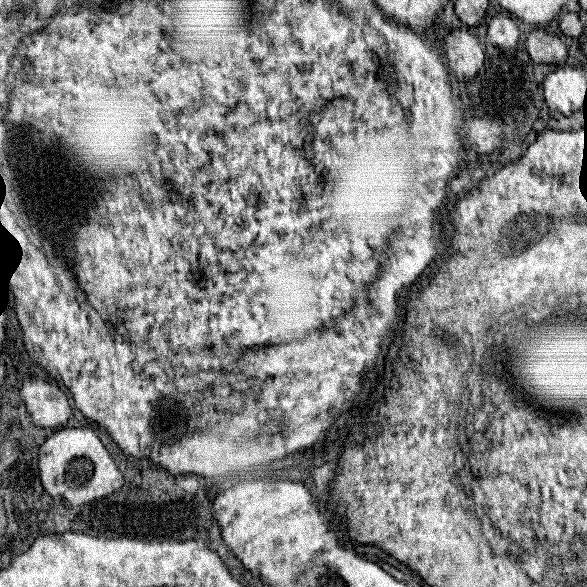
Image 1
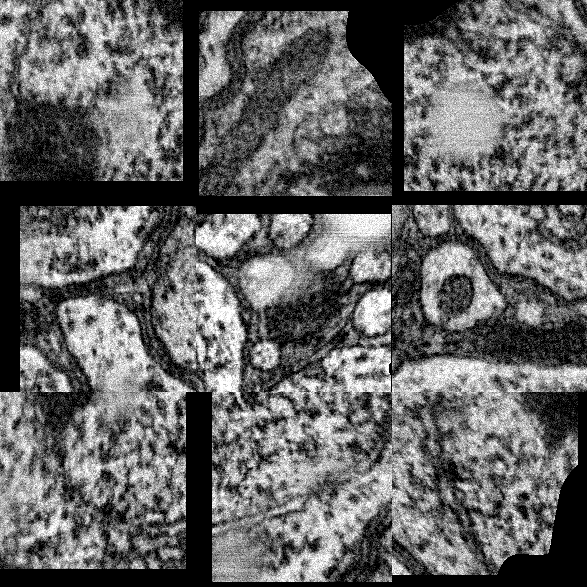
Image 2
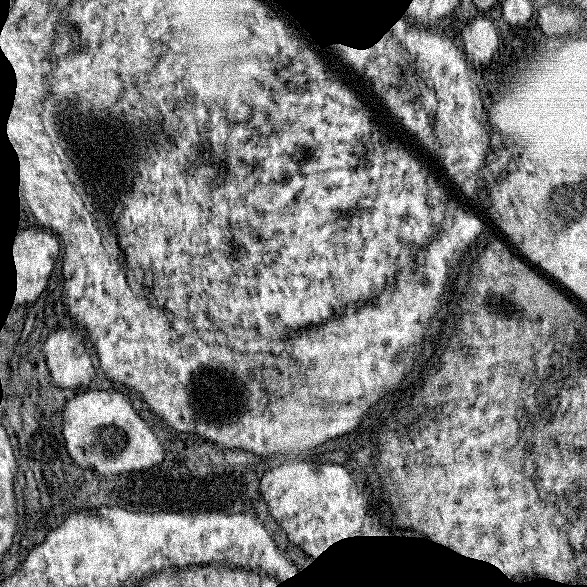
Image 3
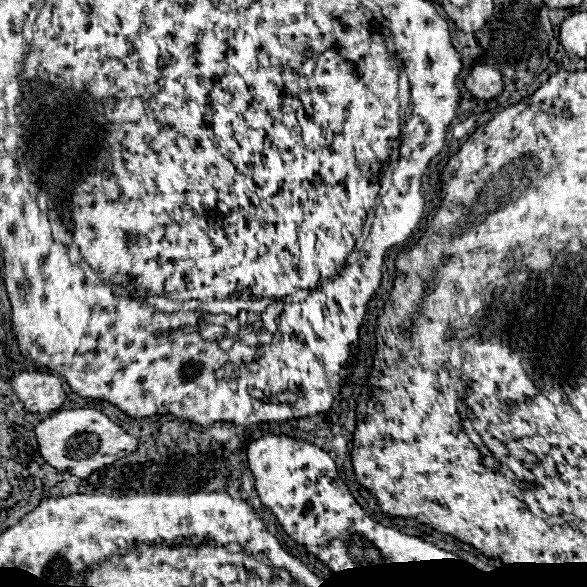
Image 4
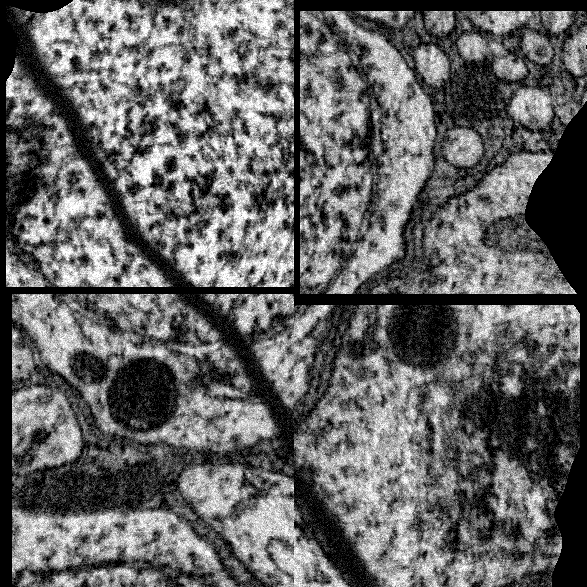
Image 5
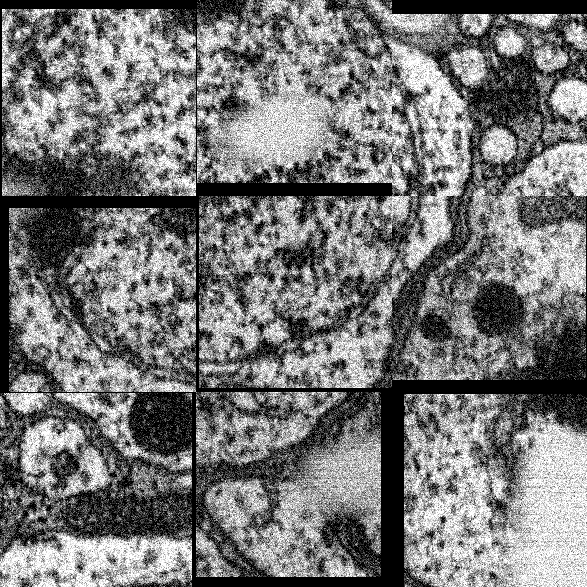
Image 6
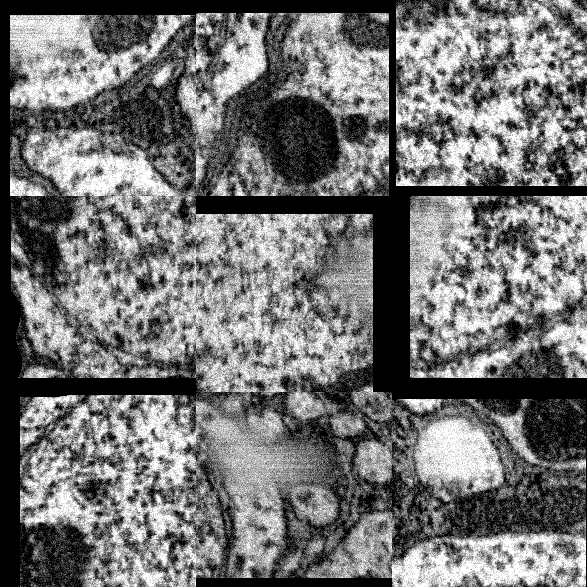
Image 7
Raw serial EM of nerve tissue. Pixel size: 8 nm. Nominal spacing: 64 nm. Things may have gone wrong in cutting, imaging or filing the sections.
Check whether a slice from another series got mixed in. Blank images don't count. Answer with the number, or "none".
none

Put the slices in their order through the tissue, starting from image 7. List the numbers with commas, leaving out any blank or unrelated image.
7, 5, 6, 3, 1, 4, 2

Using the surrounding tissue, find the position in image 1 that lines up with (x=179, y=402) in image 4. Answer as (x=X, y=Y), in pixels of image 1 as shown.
(x=157, y=448)

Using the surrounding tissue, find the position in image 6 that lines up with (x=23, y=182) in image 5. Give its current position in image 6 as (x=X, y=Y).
(x=61, y=232)

